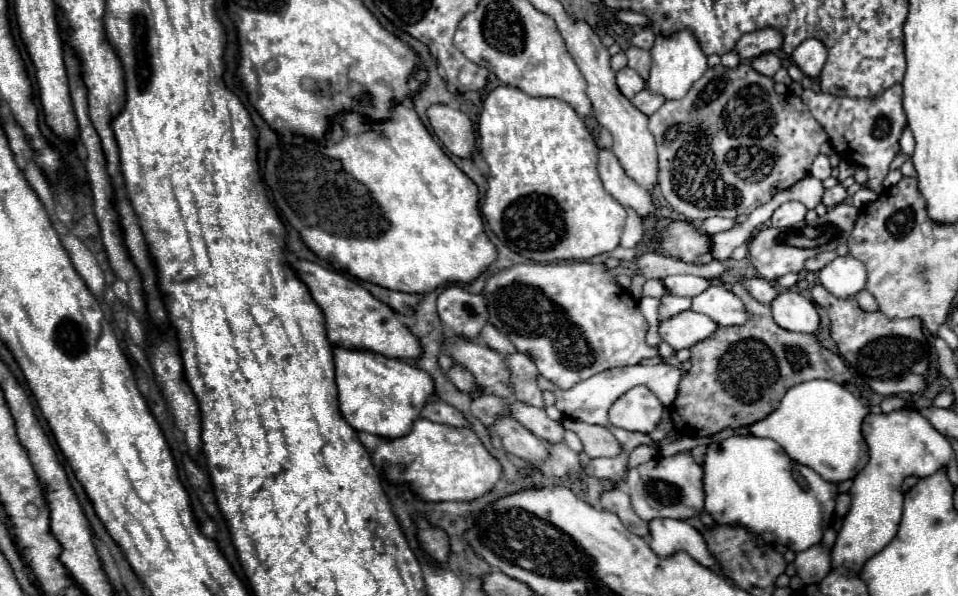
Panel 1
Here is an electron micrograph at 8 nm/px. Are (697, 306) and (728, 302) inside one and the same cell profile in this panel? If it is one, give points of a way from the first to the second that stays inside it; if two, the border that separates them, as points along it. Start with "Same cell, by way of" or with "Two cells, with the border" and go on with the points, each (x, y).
Same cell, by way of (712, 305)

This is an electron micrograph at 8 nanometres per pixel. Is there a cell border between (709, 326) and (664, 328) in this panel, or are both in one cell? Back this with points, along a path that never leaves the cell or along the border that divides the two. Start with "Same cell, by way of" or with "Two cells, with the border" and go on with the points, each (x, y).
Same cell, by way of (686, 322)

